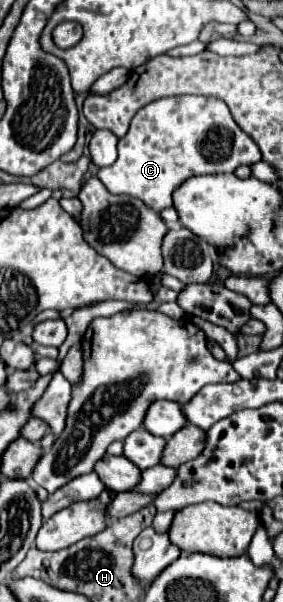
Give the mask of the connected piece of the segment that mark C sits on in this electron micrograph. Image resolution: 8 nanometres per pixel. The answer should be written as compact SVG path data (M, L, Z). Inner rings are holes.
M197 95L165 97L139 109L117 149L117 161L99 169L97 177L111 193L141 199L153 211L171 207L175 187L193 175L233 173L239 165L261 161L257 143L233 121L225 103Z

